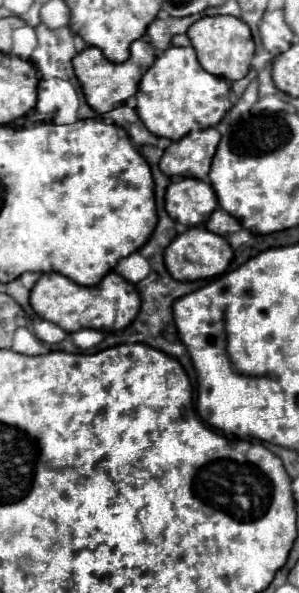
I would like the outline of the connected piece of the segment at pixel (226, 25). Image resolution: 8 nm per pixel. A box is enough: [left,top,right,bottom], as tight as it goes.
[188,16,254,82]

